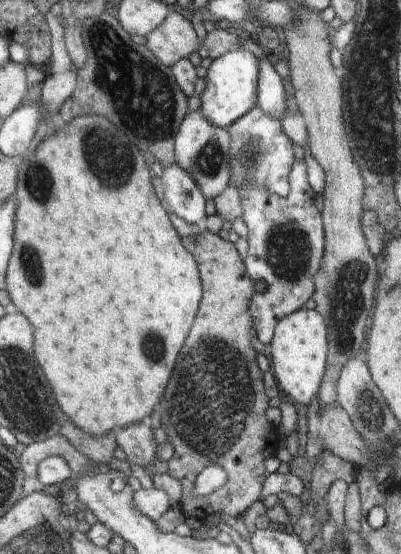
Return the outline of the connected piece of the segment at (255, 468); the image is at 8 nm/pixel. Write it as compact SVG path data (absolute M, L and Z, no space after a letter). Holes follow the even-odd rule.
M203 229L201 233L188 241L191 253L203 267L203 311L199 311L199 323L195 323L195 331L191 331L191 339L187 339L187 347L183 347L183 359L179 359L179 367L175 367L175 379L171 379L171 387L167 387L167 395L163 395L161 407L162 428L167 433L167 442L173 445L174 453L168 461L166 476L171 475L182 485L179 505L185 517L206 519L219 511L243 517L243 513L261 497L261 487L265 481L265 459L275 456L277 451L277 433L273 425L265 419L265 409L269 407L267 393L263 389L263 373L257 367L257 353L251 347L251 314L249 301L253 301L254 281L245 273L243 261L229 241L223 241L219 234ZM208 465L220 465L227 474L224 487L205 497L192 495L196 477Z

